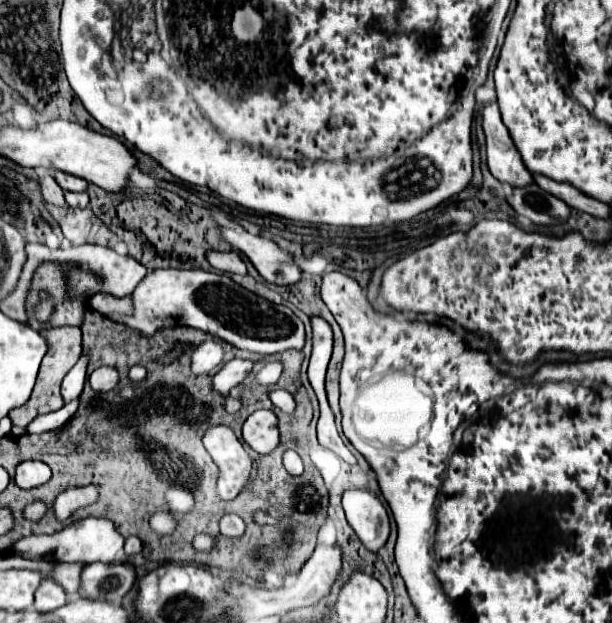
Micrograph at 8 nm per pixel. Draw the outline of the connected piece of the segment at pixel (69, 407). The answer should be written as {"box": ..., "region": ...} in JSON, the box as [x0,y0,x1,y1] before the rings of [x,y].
{"box":[28,399,78,433],"region":[[[78,399],[66,403],[62,409],[46,413],[44,417],[36,417],[36,421],[32,421],[32,425],[28,425],[28,433],[46,433],[46,431],[56,431],[60,427],[64,427],[74,413],[78,411]]]}

